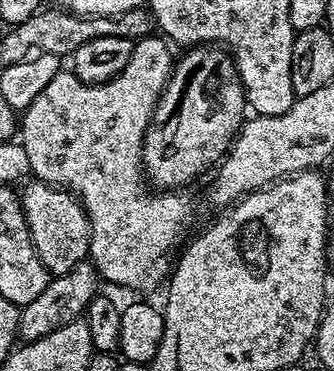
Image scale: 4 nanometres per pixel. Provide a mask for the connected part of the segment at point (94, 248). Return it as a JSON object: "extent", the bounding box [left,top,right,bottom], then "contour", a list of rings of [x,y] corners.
{"extent":[19,37,193,290],"contour":[[[138,37],[133,44],[131,60],[122,68],[120,74],[113,78],[108,78],[105,82],[84,82],[79,80],[72,72],[62,72],[35,96],[35,104],[31,104],[19,118],[19,141],[21,147],[27,152],[29,161],[29,174],[36,181],[45,182],[49,186],[58,186],[61,190],[67,190],[85,210],[85,215],[89,218],[89,258],[93,263],[94,270],[102,279],[105,278],[113,286],[122,286],[125,290],[153,290],[157,285],[164,283],[171,273],[171,259],[178,249],[177,241],[185,234],[185,229],[189,226],[189,221],[193,218],[193,202],[185,195],[185,192],[154,192],[147,185],[147,179],[143,173],[143,163],[141,160],[141,149],[145,143],[145,133],[149,127],[149,122],[153,118],[153,113],[157,107],[157,102],[161,94],[165,91],[165,86],[169,83],[169,77],[173,74],[175,65],[175,54],[172,54],[170,43],[164,37],[141,38]]]}

